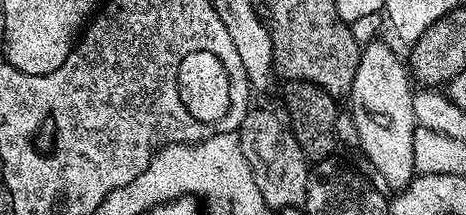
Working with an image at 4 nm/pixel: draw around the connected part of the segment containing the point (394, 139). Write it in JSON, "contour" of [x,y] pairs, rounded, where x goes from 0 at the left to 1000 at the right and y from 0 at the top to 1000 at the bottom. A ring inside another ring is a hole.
{"contour":[[[803,181],[777,214],[770,288],[758,349],[753,521],[760,633],[788,726],[788,749],[813,805],[839,888],[873,865],[893,809],[891,600],[895,567],[886,479],[891,433],[876,307],[828,209],[820,181]]]}

